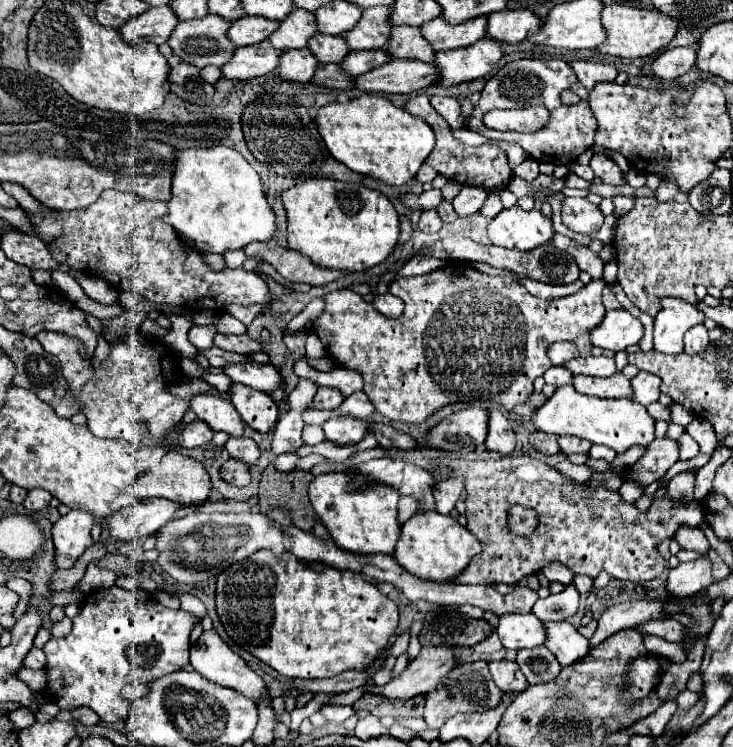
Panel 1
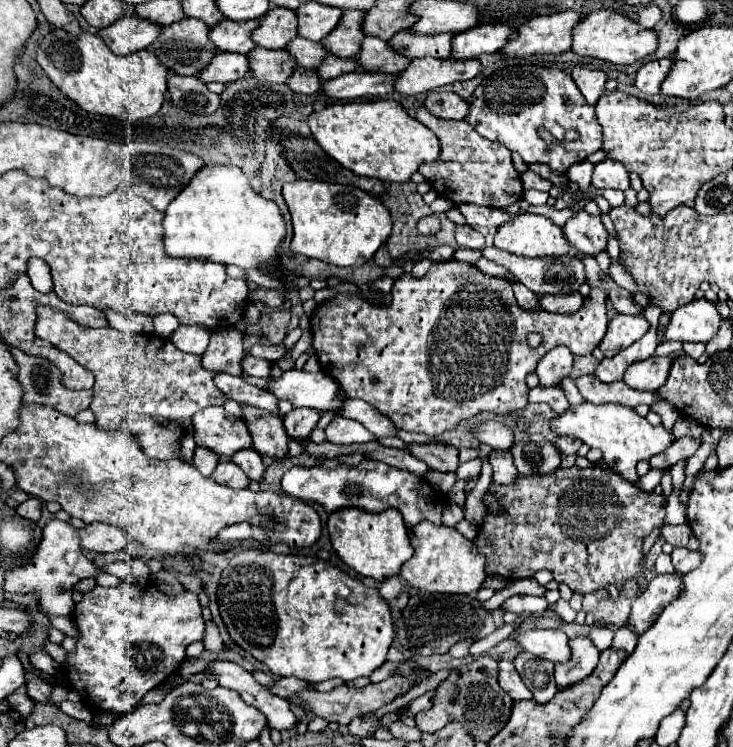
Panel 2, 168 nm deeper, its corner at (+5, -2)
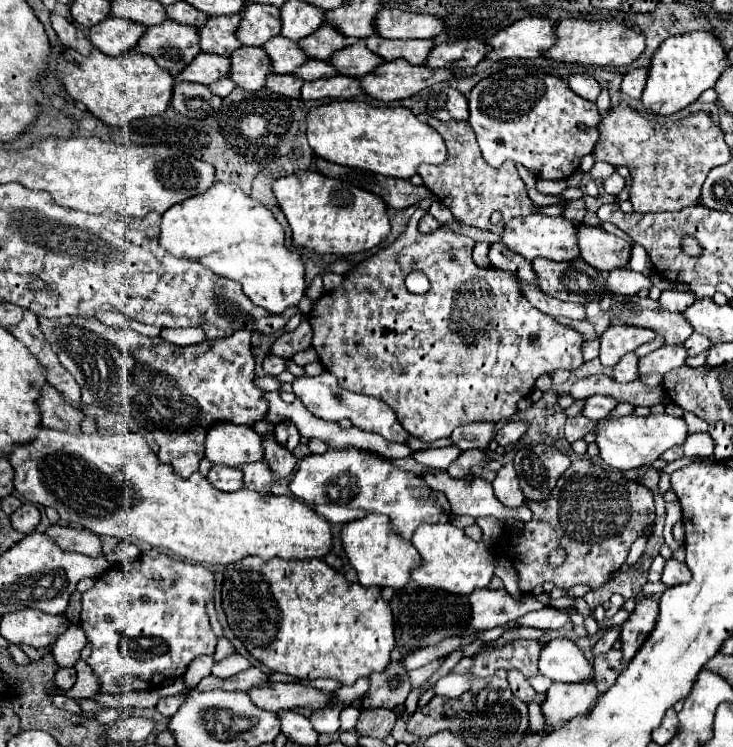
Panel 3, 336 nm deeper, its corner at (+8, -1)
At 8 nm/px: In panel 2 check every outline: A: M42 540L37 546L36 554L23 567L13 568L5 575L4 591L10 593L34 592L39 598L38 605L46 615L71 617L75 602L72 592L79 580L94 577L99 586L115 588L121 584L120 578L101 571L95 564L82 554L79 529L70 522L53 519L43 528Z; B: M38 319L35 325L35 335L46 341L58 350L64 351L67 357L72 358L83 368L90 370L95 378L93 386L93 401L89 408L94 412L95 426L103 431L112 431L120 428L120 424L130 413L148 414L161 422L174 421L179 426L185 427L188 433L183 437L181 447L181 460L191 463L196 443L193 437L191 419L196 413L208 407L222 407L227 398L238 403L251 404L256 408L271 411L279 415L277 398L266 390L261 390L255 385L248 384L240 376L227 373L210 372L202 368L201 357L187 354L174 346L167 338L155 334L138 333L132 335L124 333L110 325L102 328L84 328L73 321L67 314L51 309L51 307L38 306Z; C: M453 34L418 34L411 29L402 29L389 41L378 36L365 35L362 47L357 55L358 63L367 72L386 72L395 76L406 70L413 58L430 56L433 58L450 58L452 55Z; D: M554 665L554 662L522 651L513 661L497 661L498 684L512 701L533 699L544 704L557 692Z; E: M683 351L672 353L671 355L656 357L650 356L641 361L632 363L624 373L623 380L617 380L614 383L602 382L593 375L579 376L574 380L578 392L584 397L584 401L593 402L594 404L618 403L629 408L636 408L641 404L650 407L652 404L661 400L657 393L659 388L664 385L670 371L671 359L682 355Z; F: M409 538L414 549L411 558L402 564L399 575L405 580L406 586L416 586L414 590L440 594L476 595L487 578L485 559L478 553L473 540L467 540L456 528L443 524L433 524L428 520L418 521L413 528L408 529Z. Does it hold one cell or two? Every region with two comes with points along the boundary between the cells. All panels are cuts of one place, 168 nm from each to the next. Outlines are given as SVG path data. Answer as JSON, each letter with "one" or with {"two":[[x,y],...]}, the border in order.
{"A":"one","B":{"two":[[215,373],[212,379],[213,383],[227,397]]},"C":{"two":[[389,41],[388,43],[396,51],[407,55],[411,59]]},"D":{"two":[[513,661],[514,669],[533,698]]},"E":{"two":[[622,381],[631,389],[656,393]]},"F":"one"}

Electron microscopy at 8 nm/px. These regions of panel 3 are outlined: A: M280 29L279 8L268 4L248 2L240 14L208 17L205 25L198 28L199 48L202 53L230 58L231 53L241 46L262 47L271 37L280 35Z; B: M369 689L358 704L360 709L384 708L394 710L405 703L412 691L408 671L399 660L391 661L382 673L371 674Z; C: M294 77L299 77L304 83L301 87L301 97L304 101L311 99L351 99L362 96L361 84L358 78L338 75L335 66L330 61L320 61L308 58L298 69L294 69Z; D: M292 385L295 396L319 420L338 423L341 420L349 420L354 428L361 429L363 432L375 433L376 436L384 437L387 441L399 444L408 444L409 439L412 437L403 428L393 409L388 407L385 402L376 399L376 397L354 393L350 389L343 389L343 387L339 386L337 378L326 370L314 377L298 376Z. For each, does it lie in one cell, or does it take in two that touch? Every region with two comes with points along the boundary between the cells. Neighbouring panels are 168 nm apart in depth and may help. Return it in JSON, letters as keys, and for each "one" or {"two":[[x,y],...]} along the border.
{"A":{"two":[[240,14],[240,20],[234,35],[242,45]]},"B":"one","C":{"two":[[337,75],[315,78],[304,82]]},"D":"one"}

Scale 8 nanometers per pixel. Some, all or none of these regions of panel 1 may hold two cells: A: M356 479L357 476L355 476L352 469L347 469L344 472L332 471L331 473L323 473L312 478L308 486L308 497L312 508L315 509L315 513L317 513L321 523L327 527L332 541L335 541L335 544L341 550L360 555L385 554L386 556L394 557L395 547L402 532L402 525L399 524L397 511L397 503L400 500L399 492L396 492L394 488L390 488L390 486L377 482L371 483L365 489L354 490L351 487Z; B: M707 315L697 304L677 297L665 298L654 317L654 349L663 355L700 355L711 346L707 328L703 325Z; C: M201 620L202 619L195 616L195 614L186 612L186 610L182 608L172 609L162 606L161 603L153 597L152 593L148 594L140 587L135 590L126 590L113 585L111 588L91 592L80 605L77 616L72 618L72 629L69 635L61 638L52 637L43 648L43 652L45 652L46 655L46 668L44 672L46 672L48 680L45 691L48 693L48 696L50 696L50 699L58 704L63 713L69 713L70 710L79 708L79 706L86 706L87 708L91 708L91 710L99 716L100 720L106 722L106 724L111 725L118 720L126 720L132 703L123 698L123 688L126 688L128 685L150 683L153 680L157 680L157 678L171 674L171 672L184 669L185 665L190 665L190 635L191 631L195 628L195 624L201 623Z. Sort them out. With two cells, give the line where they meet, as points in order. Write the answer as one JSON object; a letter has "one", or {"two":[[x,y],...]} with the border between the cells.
{"A":"one","B":{"two":[[702,324],[693,325],[683,335],[684,352]]},"C":"one"}

